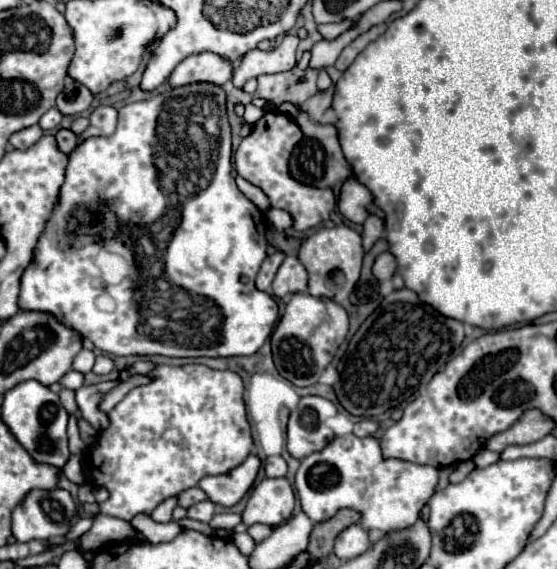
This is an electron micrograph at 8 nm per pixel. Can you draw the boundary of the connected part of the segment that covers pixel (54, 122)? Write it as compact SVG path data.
M52 108L52 110L48 110L42 118L40 118L40 128L44 128L44 130L54 130L54 128L58 128L60 126L60 120L62 120L62 114L60 114L60 110L56 110L56 108Z

